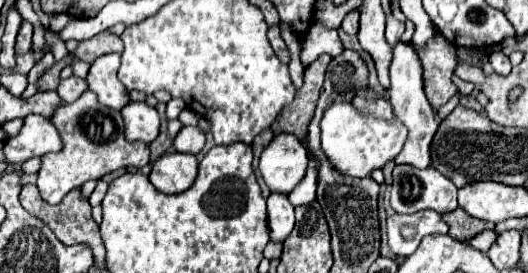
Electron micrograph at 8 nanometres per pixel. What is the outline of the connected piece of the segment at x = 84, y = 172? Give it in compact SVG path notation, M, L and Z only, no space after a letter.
M86 90L76 102L60 106L52 116L52 122L62 136L64 148L58 154L42 156L42 168L38 172L38 190L48 204L60 204L70 190L80 188L88 180L100 180L104 174L114 172L118 168L142 168L150 162L148 144L128 142L124 138L124 122L120 112L102 106L90 90Z

